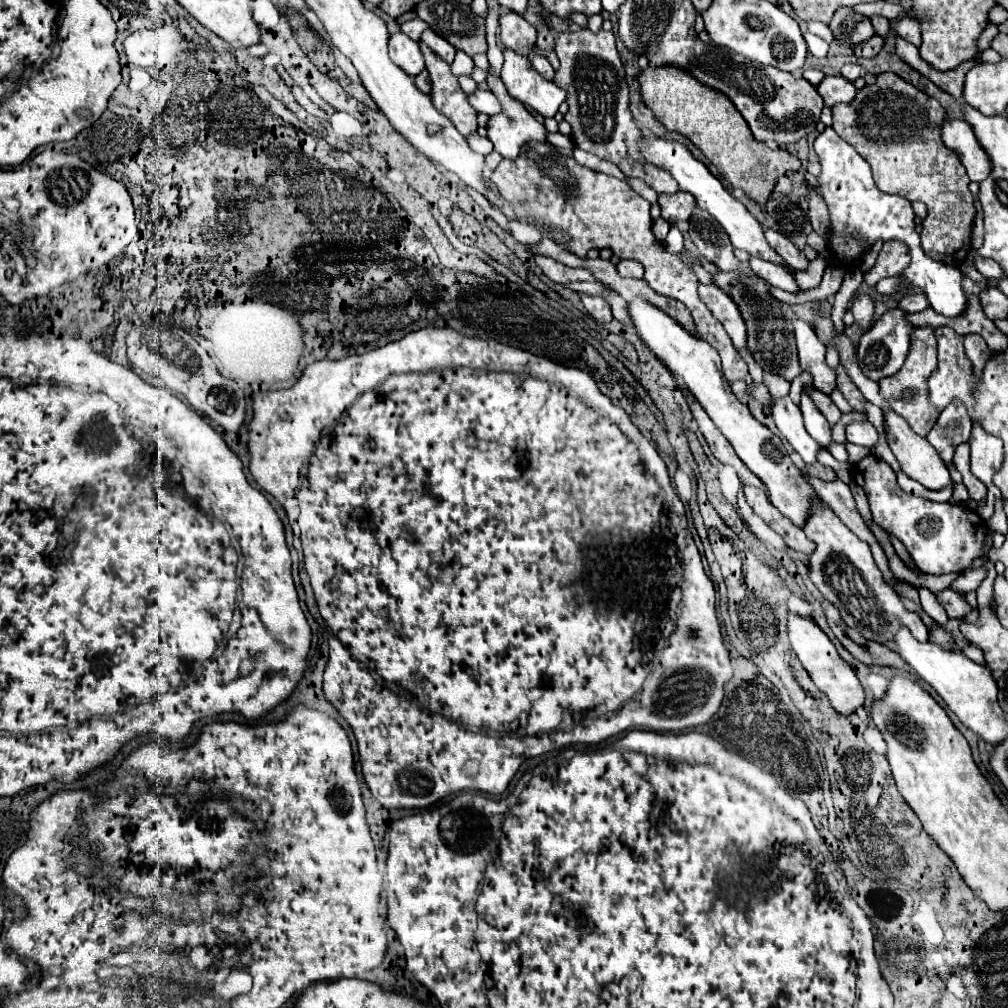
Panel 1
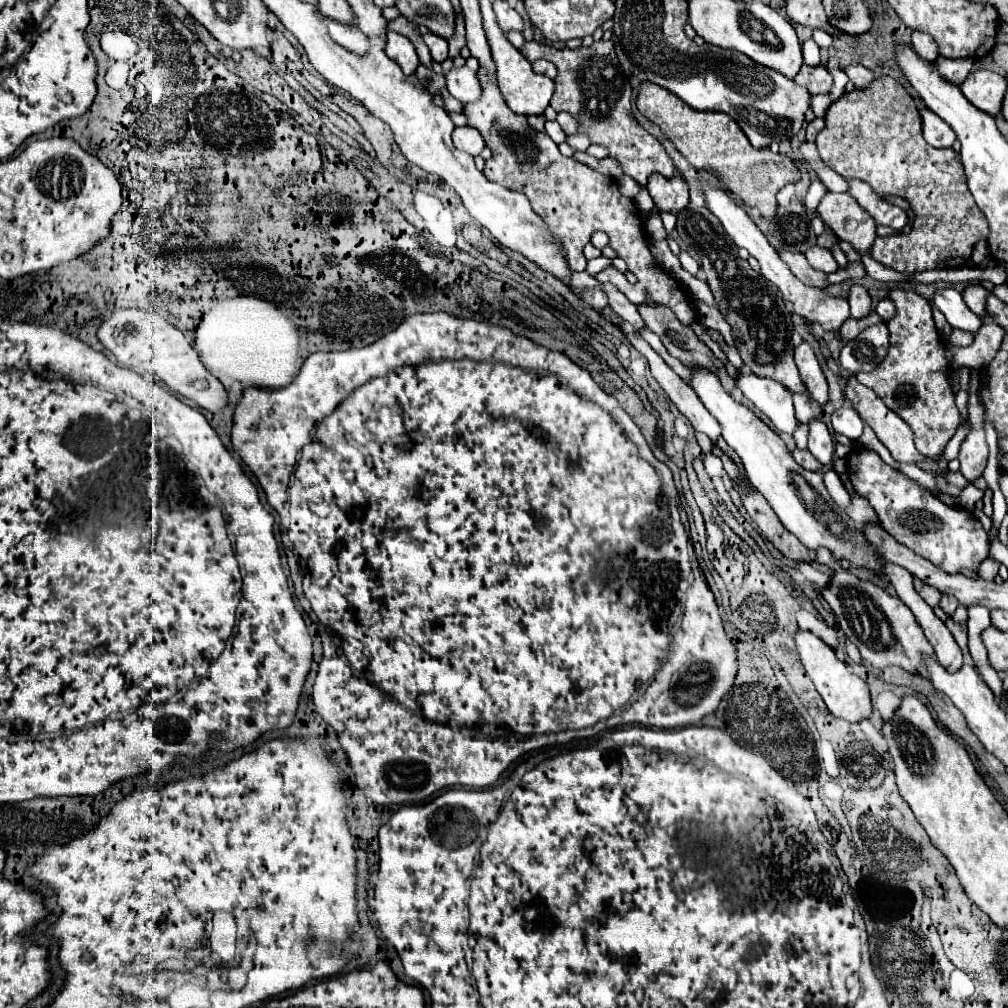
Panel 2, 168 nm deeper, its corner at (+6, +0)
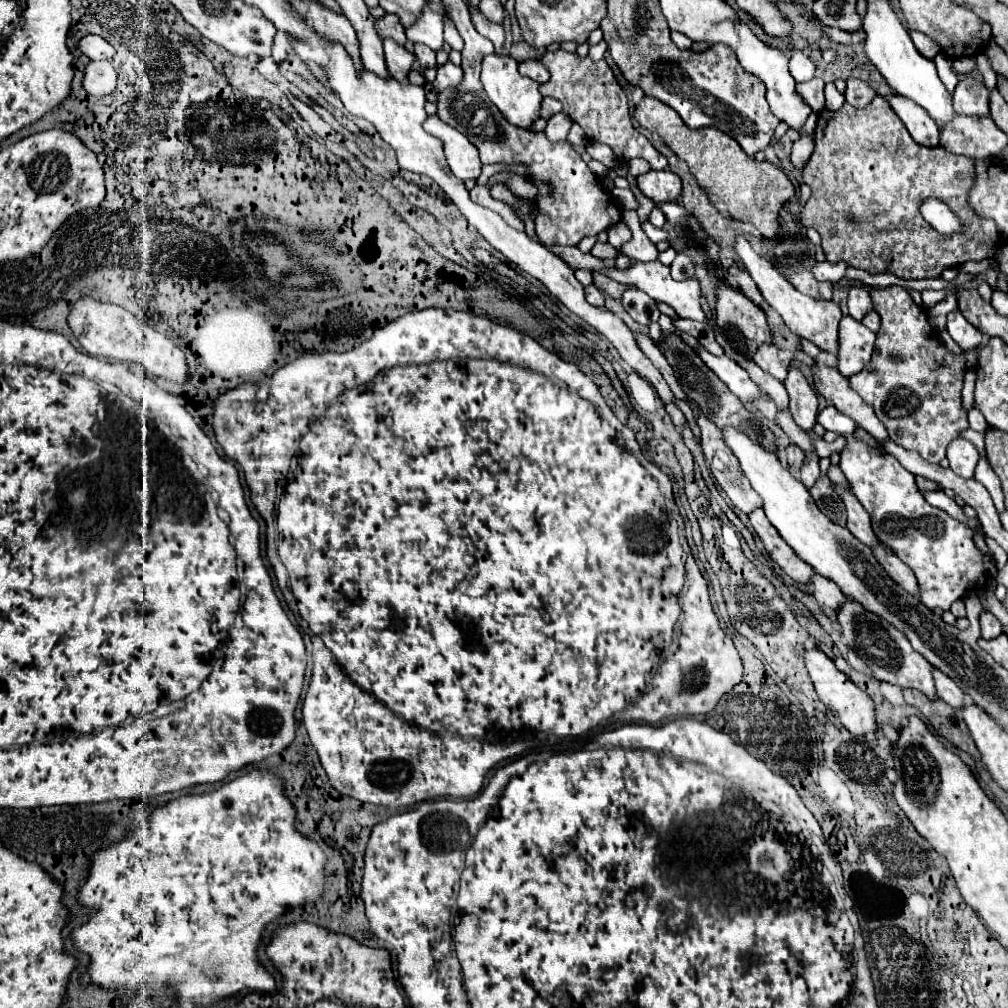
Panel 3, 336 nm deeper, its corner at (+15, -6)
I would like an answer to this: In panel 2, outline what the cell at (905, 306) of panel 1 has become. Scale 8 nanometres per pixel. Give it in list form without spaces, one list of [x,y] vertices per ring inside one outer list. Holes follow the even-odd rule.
[[[890,297],[882,299],[882,301],[878,303],[878,307],[876,307],[876,313],[878,313],[884,321],[890,321],[890,319],[894,317],[894,313],[896,313],[896,305],[894,305],[894,301],[890,301]]]

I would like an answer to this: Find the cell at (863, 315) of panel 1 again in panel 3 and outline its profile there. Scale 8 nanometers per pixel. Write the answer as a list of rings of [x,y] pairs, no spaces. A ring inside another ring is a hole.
[[[853,285],[847,295],[847,305],[849,305],[849,315],[857,321],[861,321],[869,311],[873,311],[873,301],[871,295],[865,287]]]

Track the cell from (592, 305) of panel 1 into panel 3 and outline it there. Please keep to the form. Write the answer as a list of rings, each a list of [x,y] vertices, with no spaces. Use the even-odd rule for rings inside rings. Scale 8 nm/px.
[[[595,285],[585,287],[585,297],[587,297],[587,301],[589,301],[591,305],[595,305],[595,307],[601,307],[601,305],[603,305],[603,301],[605,301],[603,293],[601,293]]]

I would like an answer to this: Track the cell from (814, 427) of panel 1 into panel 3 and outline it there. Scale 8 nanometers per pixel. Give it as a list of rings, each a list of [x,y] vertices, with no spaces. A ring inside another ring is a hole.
[[[807,455],[801,469],[799,469],[799,481],[807,489],[811,489],[817,479],[819,479],[819,457],[817,455]]]

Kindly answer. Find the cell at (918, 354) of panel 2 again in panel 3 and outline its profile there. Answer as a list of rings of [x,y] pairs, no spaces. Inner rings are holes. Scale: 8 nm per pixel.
[[[903,287],[871,289],[871,297],[875,303],[875,311],[881,315],[881,327],[877,331],[871,361],[857,375],[849,377],[851,389],[855,389],[861,395],[861,399],[875,409],[875,415],[887,427],[889,439],[893,439],[905,449],[917,451],[929,463],[939,463],[945,457],[947,443],[959,437],[961,431],[969,429],[967,411],[963,409],[961,401],[963,377],[967,373],[967,359],[963,353],[953,355],[951,351],[945,351],[945,345],[941,343],[937,329],[931,327],[927,319],[927,311],[915,305],[911,295]]]

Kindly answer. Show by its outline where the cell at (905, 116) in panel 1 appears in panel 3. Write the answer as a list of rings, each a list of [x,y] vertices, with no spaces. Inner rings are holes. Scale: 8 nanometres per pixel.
[[[875,95],[875,99],[863,109],[855,109],[849,103],[839,111],[823,109],[815,129],[815,151],[809,165],[803,169],[803,181],[813,193],[801,211],[801,223],[805,227],[813,227],[821,235],[823,253],[829,263],[847,261],[851,267],[863,269],[871,275],[893,273],[901,279],[941,277],[949,267],[993,257],[999,245],[997,227],[991,219],[981,219],[973,207],[967,209],[969,187],[973,187],[973,167],[975,163],[971,159],[953,155],[943,147],[917,145],[901,119],[889,107],[887,99],[879,95]],[[927,197],[943,199],[965,225],[965,231],[951,237],[933,231],[919,215],[919,205]]]

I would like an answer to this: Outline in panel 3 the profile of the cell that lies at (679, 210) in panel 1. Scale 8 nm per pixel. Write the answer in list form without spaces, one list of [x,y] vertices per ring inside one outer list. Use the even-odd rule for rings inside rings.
[[[669,169],[665,171],[649,171],[645,175],[637,177],[637,185],[643,195],[647,195],[651,201],[675,201],[677,195],[681,193],[681,179],[671,173]]]

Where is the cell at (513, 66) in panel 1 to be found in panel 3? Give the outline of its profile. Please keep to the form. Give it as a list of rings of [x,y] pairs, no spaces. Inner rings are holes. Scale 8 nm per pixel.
[[[487,55],[483,59],[483,69],[481,69],[481,83],[489,95],[489,99],[497,105],[497,109],[503,113],[503,117],[521,129],[531,129],[533,123],[541,117],[541,93],[539,93],[539,83],[535,83],[529,77],[521,77],[517,71],[517,61],[511,57],[503,55]]]

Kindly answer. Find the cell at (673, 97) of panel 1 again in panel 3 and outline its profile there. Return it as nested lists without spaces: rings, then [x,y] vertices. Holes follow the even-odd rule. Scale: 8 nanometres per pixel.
[[[643,97],[643,101],[635,109],[635,119],[649,131],[661,135],[667,147],[683,159],[701,185],[701,189],[709,195],[711,203],[717,207],[719,213],[727,213],[731,219],[751,223],[761,231],[761,237],[773,239],[779,231],[779,211],[795,195],[795,189],[789,177],[775,167],[773,163],[759,163],[755,157],[749,157],[737,147],[735,139],[717,131],[717,129],[689,129],[685,127],[683,119],[659,99]]]

